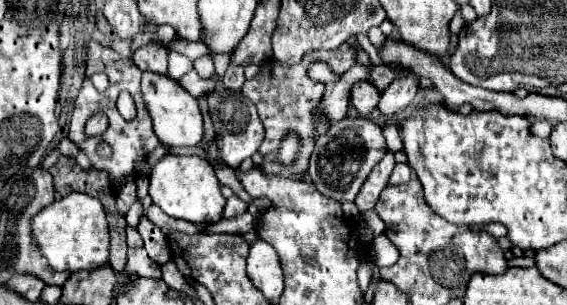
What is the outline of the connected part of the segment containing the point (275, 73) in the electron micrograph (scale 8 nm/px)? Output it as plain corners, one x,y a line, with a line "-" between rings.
343,43
341,47
337,47
337,51
311,51
309,55
305,55
305,59
299,65
283,65
283,63
277,63
277,61
265,63
265,65
261,65
261,73
253,81
247,81
245,87
241,89
241,93
245,97
249,97
257,105
259,119
261,119
261,123
265,127
265,139
263,139
263,143
259,147
259,153
267,155
267,153
277,151
281,141
283,141
283,137
285,137
285,133
289,133
289,131
295,131
299,135
303,133
301,135
301,151
297,153
293,165
263,163
261,169
267,175
269,173
277,173
277,175
283,175
283,177
299,181
301,175
307,171
307,163
309,163
309,155
313,151
315,137
323,135
327,131
327,127
329,127
329,123
325,123
325,121
317,123
317,127
311,127
313,125
313,111
315,111
317,103
321,101
321,95
325,93
325,85
321,81
315,81
315,79
311,79
307,75
309,65
313,61
323,61
323,63
327,63
333,69
333,73
343,75
355,63
355,49
349,47
347,43

